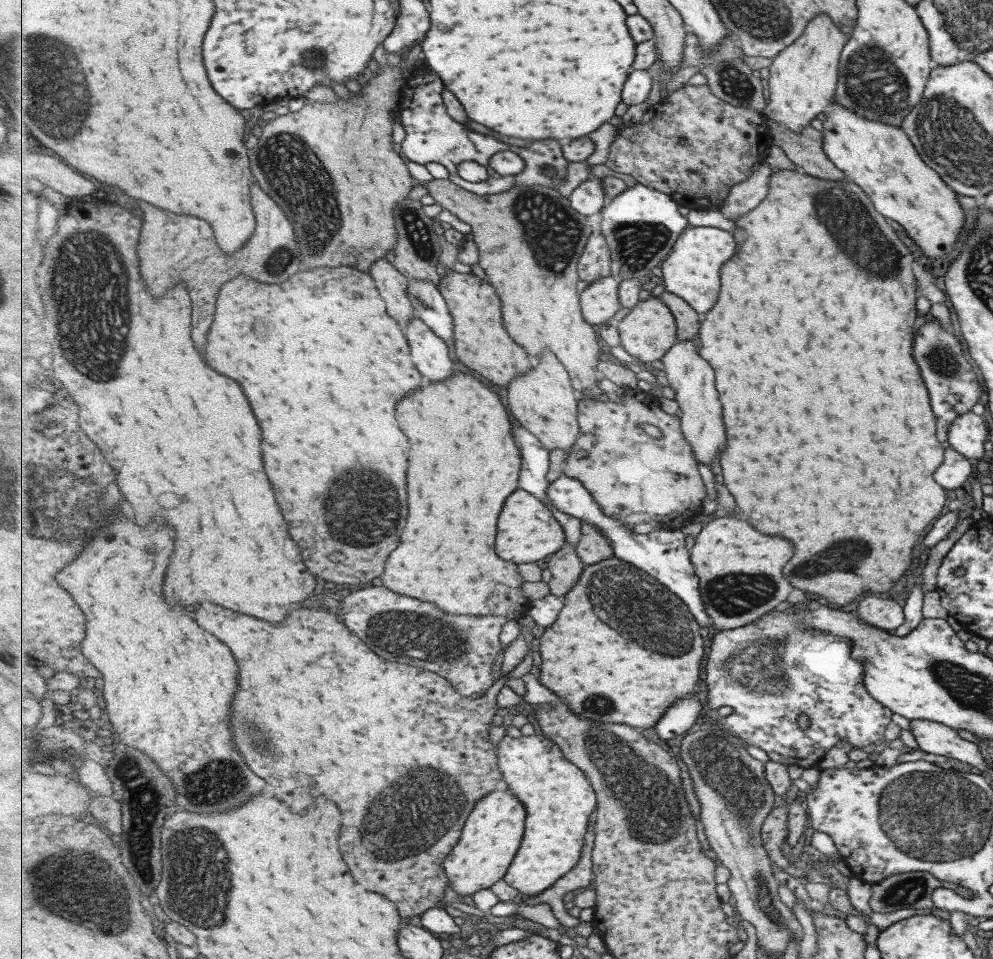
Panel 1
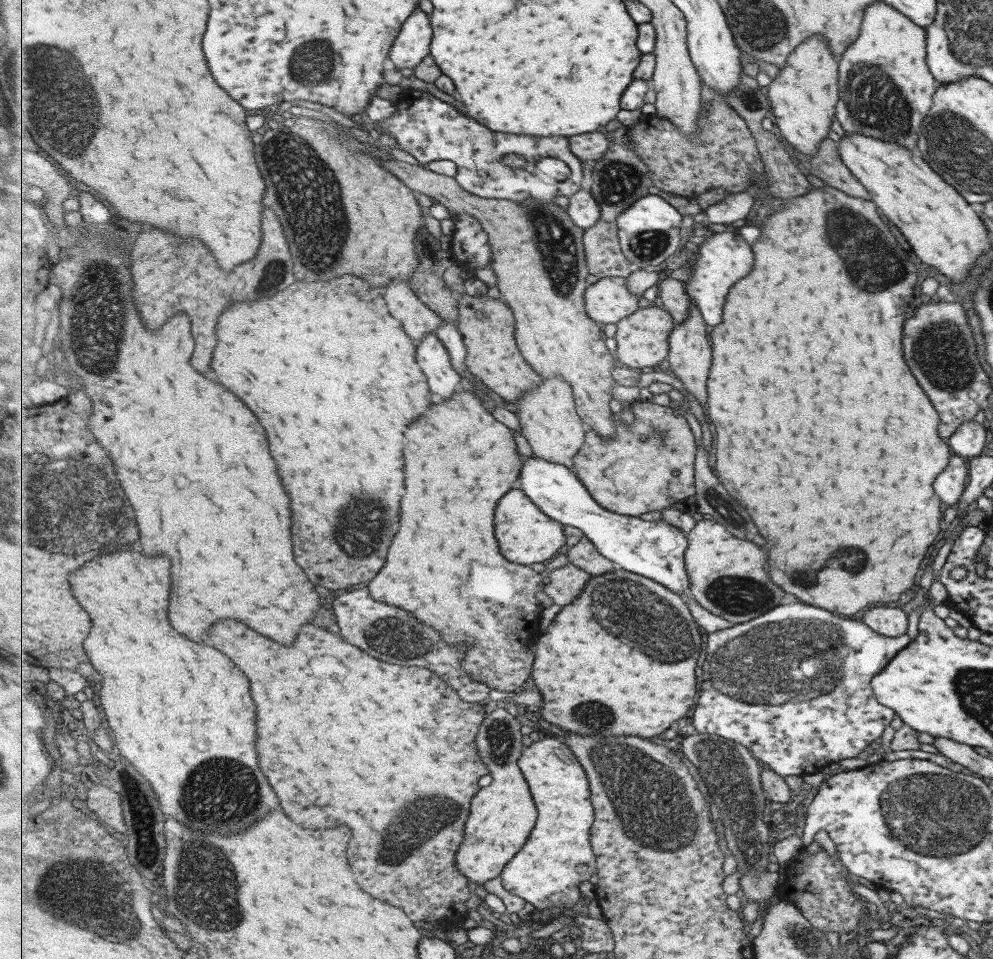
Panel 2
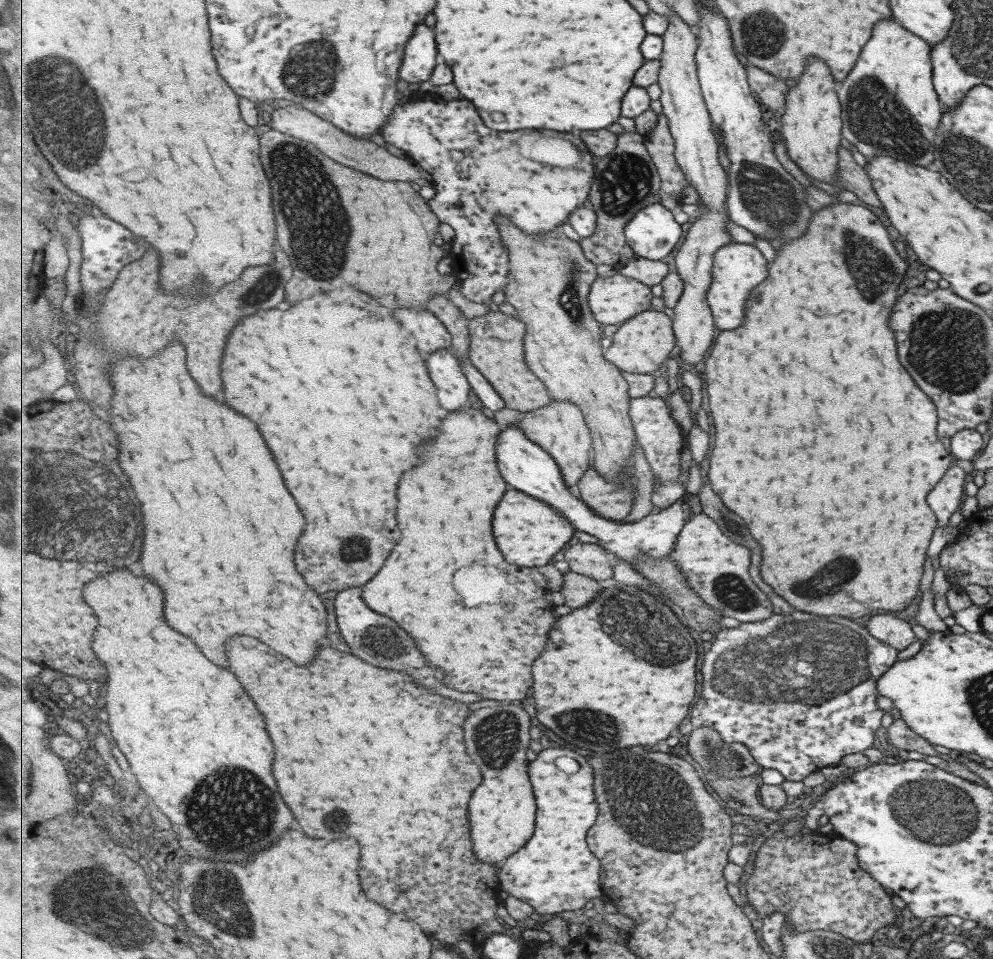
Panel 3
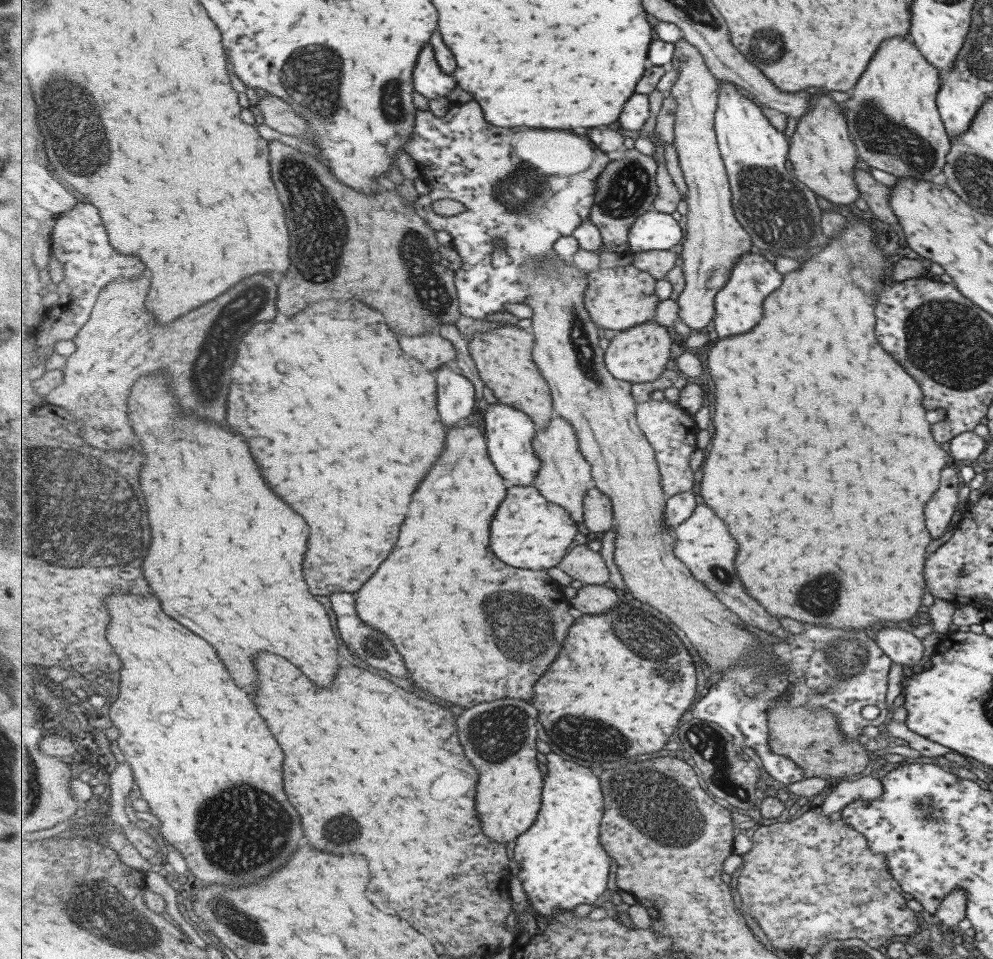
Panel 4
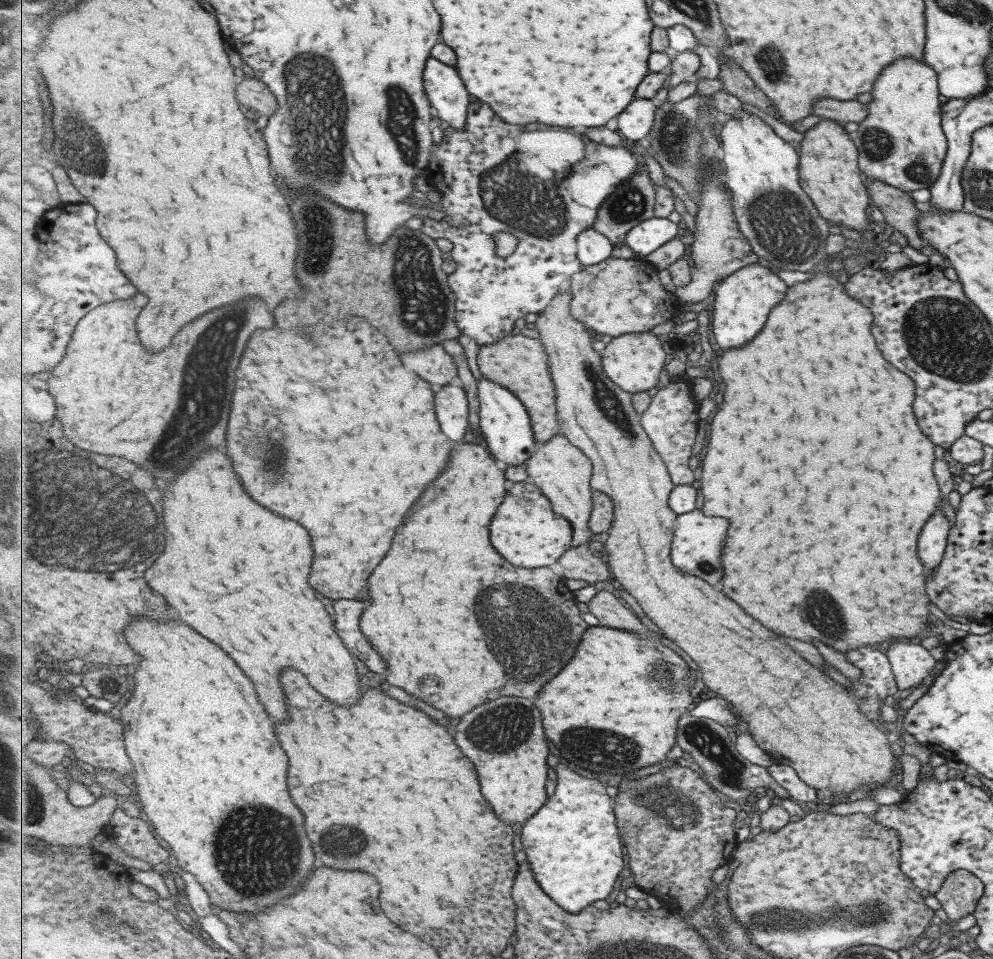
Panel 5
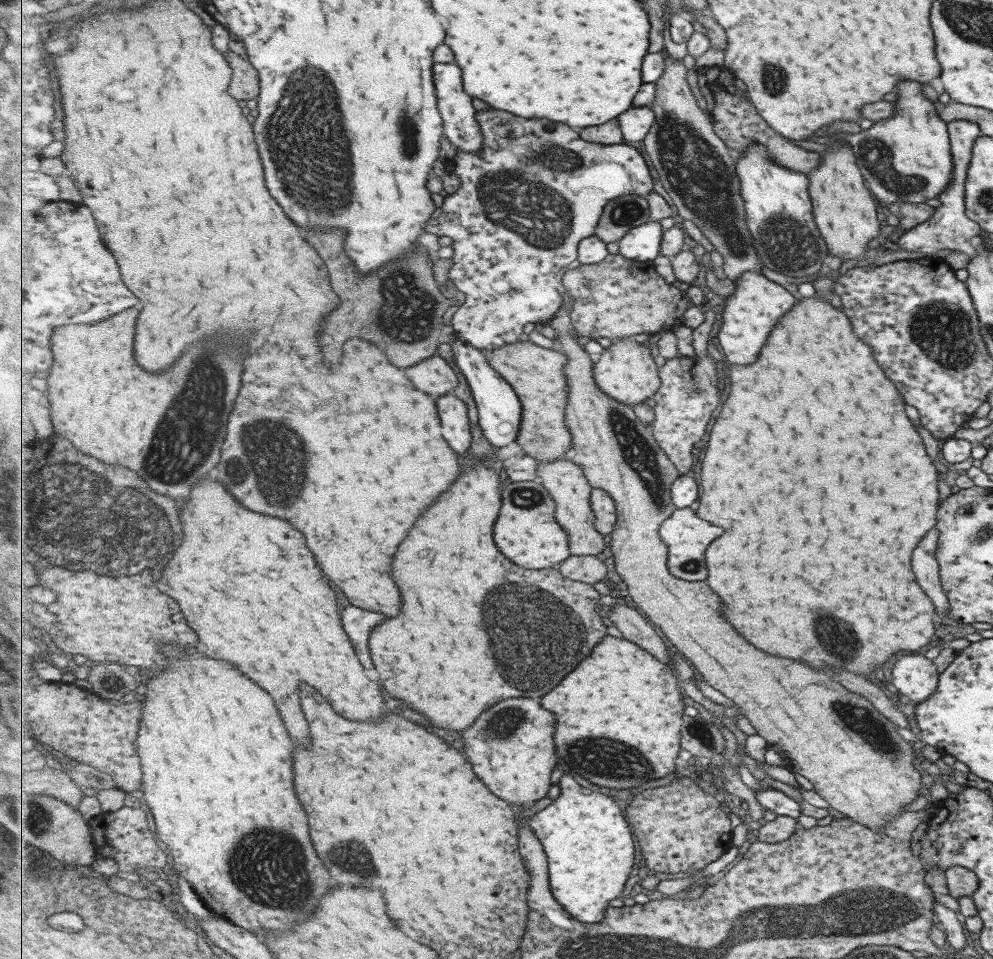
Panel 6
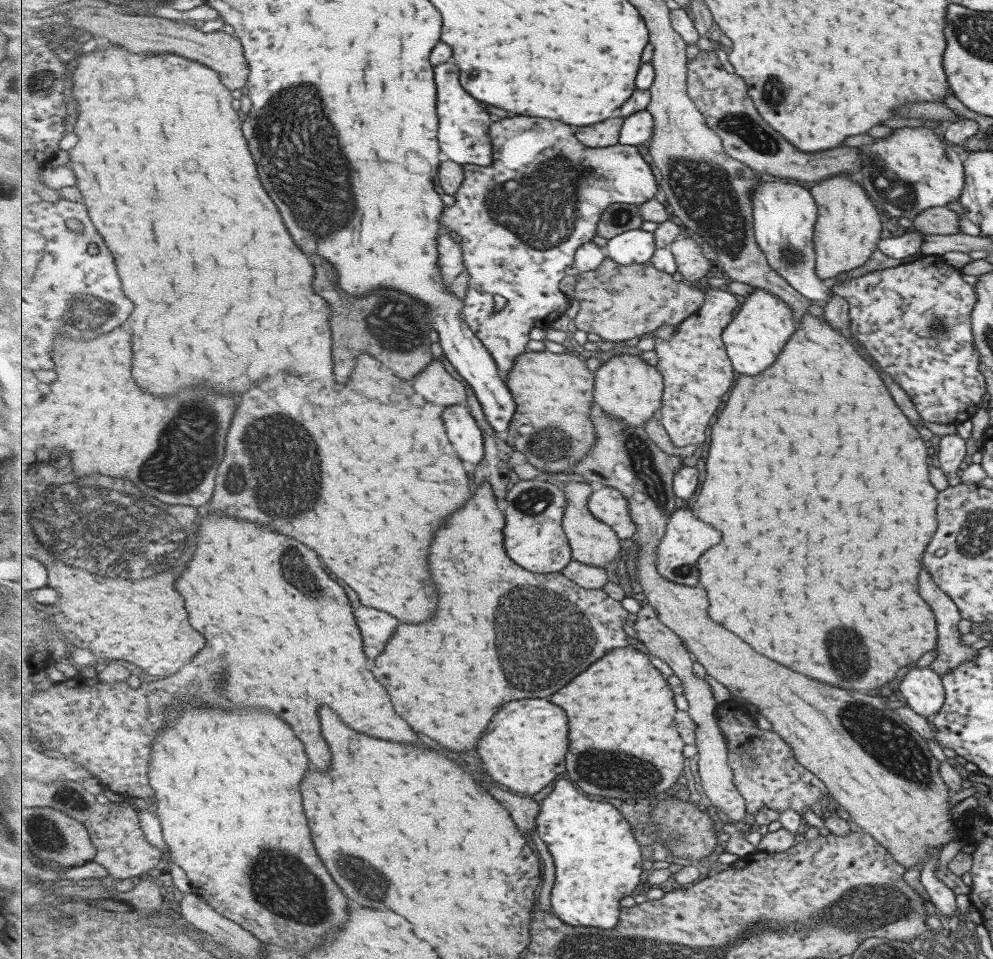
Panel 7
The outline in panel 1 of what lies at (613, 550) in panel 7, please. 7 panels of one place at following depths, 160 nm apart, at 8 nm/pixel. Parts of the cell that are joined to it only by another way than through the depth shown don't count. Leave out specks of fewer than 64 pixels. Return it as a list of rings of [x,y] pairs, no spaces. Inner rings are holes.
[[[549,350],[541,358],[534,359],[531,372],[517,376],[509,384],[509,406],[520,424],[538,436],[538,440],[550,451],[563,449],[570,452],[579,438],[581,400],[570,373],[561,360]]]

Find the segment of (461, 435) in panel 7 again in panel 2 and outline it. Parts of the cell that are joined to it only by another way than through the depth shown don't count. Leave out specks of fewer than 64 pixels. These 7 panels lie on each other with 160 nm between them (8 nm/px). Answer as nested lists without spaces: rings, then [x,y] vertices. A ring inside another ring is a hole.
[[[433,333],[427,334],[419,344],[419,364],[429,378],[431,390],[445,400],[457,390],[461,375],[451,362],[451,355],[442,341]]]

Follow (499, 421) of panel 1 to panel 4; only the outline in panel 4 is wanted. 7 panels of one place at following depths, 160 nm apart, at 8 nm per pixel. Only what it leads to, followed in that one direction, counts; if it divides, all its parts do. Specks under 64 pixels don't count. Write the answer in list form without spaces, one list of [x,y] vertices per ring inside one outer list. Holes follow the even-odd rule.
[[[475,417],[475,418],[473,418],[473,419],[471,419],[471,420],[469,420],[469,421],[467,421],[467,426],[463,426],[463,428],[451,428],[451,430],[449,430],[449,436],[447,436],[447,452],[443,452],[443,456],[441,456],[441,458],[439,458],[439,462],[437,462],[437,464],[435,464],[435,468],[433,468],[433,470],[431,470],[431,472],[429,472],[429,474],[427,474],[427,480],[423,480],[423,484],[421,484],[421,486],[419,486],[419,492],[415,492],[415,500],[413,500],[413,502],[411,502],[411,510],[409,510],[409,516],[407,516],[407,524],[403,524],[403,532],[401,532],[401,538],[399,538],[399,548],[395,548],[395,556],[391,556],[391,560],[387,560],[387,564],[383,564],[383,568],[379,568],[379,572],[377,572],[377,574],[375,574],[375,576],[373,576],[373,578],[371,578],[371,580],[369,580],[369,582],[367,582],[367,584],[364,584],[364,585],[363,585],[363,588],[361,588],[361,590],[359,590],[359,591],[358,591],[358,592],[357,592],[357,595],[358,595],[358,599],[357,599],[357,606],[356,606],[356,607],[357,607],[357,608],[358,608],[358,613],[359,613],[359,616],[360,616],[360,617],[361,617],[361,618],[362,618],[362,619],[363,619],[363,620],[364,620],[364,621],[365,621],[365,622],[366,622],[366,623],[367,623],[367,624],[370,624],[370,625],[371,625],[371,626],[372,626],[372,627],[375,627],[375,628],[378,628],[378,629],[379,629],[379,630],[380,630],[380,631],[381,631],[381,630],[383,630],[383,632],[384,632],[384,633],[385,633],[385,632],[387,632],[387,634],[389,634],[389,636],[388,636],[388,637],[391,637],[391,640],[395,640],[395,644],[397,644],[397,648],[399,648],[399,652],[403,652],[403,656],[407,656],[407,664],[406,664],[406,665],[407,665],[407,668],[411,668],[411,674],[409,674],[409,676],[411,676],[411,681],[412,681],[412,682],[413,682],[413,683],[414,683],[414,685],[415,685],[415,686],[419,686],[419,688],[420,688],[420,689],[421,689],[421,688],[423,688],[423,691],[424,691],[424,692],[428,692],[428,693],[429,693],[429,694],[432,694],[432,695],[435,695],[435,696],[437,696],[437,697],[439,697],[439,696],[441,696],[441,699],[443,699],[443,700],[445,700],[445,701],[449,701],[449,702],[451,702],[451,703],[453,703],[453,704],[457,704],[457,705],[459,705],[459,706],[461,706],[461,707],[465,707],[465,708],[466,708],[466,709],[470,709],[470,708],[473,708],[473,707],[474,707],[474,706],[477,706],[477,705],[478,705],[478,704],[481,704],[481,703],[486,703],[486,702],[487,702],[487,701],[494,701],[494,700],[501,700],[501,699],[502,699],[502,698],[503,698],[503,699],[505,699],[505,698],[513,698],[513,699],[519,699],[519,700],[523,700],[523,701],[526,701],[526,700],[529,700],[529,699],[532,699],[532,700],[533,700],[533,686],[535,686],[535,682],[537,682],[537,680],[539,680],[539,678],[541,678],[541,676],[543,676],[543,672],[545,672],[545,670],[547,670],[547,668],[549,668],[549,664],[553,664],[553,662],[555,662],[555,658],[557,658],[557,654],[559,654],[559,652],[561,652],[561,648],[563,648],[563,636],[565,636],[565,638],[567,638],[567,634],[568,634],[568,632],[569,632],[569,628],[570,628],[570,626],[573,626],[573,623],[574,623],[574,622],[575,622],[575,621],[576,621],[576,618],[573,618],[573,616],[571,616],[571,614],[569,614],[569,609],[570,609],[570,608],[571,608],[571,607],[573,607],[573,606],[572,606],[572,601],[571,601],[571,599],[570,599],[570,598],[567,598],[567,596],[565,596],[565,594],[563,594],[563,591],[562,591],[562,590],[561,590],[561,587],[560,587],[560,586],[559,586],[559,585],[558,585],[558,584],[555,584],[555,582],[554,582],[554,580],[553,580],[553,579],[551,579],[551,576],[549,576],[549,572],[547,572],[547,571],[543,571],[543,570],[527,570],[527,574],[525,574],[525,570],[521,570],[521,568],[511,568],[511,566],[507,566],[507,564],[505,564],[505,562],[501,562],[501,560],[499,560],[499,558],[497,558],[497,556],[495,556],[495,552],[493,552],[493,550],[491,550],[491,542],[489,542],[489,538],[491,538],[491,520],[493,520],[493,516],[495,516],[495,514],[497,514],[497,510],[499,510],[499,506],[501,506],[501,502],[503,502],[503,500],[505,500],[505,498],[507,498],[507,486],[505,486],[505,479],[504,479],[504,478],[501,478],[501,476],[499,476],[499,472],[497,472],[497,470],[498,470],[498,469],[497,469],[497,468],[496,468],[496,466],[495,466],[495,463],[494,463],[494,461],[493,461],[493,462],[491,462],[491,457],[490,457],[490,450],[489,450],[489,448],[488,448],[488,440],[487,440],[487,437],[486,437],[486,433],[485,433],[485,431],[484,431],[484,430],[483,430],[483,426],[482,426],[482,423],[481,423],[481,420],[480,420],[480,418],[479,418],[479,417]],[[513,596],[525,596],[525,598],[527,598],[527,609],[526,609],[526,608],[525,608],[525,607],[524,607],[524,606],[522,606],[522,603],[521,603],[521,602],[520,602],[520,601],[518,601],[518,600],[515,600],[515,599],[513,599]],[[505,611],[507,611],[507,612],[508,612],[508,614],[509,614],[509,615],[503,615],[503,616],[506,616],[506,617],[507,617],[507,616],[509,616],[509,617],[510,617],[510,619],[499,619],[499,620],[497,620],[497,624],[495,624],[495,618],[497,618],[497,617],[500,617],[500,616],[501,616],[501,615],[500,615],[500,614],[501,614],[501,613],[502,613],[502,612],[505,612]]]

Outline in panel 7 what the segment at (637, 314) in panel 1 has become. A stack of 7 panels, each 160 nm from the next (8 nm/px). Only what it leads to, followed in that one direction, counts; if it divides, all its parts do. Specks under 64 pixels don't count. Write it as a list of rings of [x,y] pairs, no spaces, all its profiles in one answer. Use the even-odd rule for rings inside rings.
[[[620,354],[611,357],[597,370],[594,403],[608,415],[627,421],[630,425],[643,427],[663,405],[665,380],[656,366],[647,364],[643,358],[633,354]]]

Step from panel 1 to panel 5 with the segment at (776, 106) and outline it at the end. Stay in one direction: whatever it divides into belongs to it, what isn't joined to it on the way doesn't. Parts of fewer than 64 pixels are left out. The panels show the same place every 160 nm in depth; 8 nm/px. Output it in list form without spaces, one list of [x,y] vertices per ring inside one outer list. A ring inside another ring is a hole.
[[[822,119],[803,133],[797,146],[798,176],[807,196],[815,200],[814,207],[823,212],[823,219],[861,232],[871,221],[867,209],[871,202],[867,189],[859,178],[857,149],[843,125],[831,119]]]

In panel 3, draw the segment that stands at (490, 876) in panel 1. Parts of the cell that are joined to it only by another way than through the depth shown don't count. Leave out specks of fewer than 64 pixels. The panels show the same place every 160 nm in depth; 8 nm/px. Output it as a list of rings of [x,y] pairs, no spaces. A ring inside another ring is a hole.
[[[499,702],[493,707],[483,707],[474,710],[466,720],[467,752],[482,768],[483,782],[475,790],[471,800],[471,832],[475,854],[481,862],[497,862],[501,865],[507,858],[521,851],[531,841],[535,833],[538,819],[538,800],[534,793],[534,785],[530,779],[529,758],[527,750],[531,744],[531,714],[516,702]]]

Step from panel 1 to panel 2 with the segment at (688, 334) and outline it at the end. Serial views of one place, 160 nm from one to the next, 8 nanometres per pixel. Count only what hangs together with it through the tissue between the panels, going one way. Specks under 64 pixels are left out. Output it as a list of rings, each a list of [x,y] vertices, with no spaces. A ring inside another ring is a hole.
[[[664,276],[659,283],[660,298],[659,304],[663,309],[667,309],[675,319],[676,324],[683,324],[690,316],[692,302],[686,293],[684,282]]]

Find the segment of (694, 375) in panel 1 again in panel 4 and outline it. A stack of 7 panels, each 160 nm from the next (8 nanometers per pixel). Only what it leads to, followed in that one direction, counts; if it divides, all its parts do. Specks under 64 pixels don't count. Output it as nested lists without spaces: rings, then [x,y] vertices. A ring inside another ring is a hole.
[[[687,39],[675,44],[675,54],[668,69],[680,70],[678,79],[670,91],[675,98],[675,140],[679,162],[689,185],[686,215],[686,238],[680,257],[685,274],[685,290],[676,298],[677,318],[691,332],[705,330],[715,316],[715,299],[718,291],[728,283],[732,270],[741,256],[749,253],[754,242],[739,222],[733,205],[733,192],[726,161],[722,157],[715,126],[719,79],[706,63],[703,53]]]

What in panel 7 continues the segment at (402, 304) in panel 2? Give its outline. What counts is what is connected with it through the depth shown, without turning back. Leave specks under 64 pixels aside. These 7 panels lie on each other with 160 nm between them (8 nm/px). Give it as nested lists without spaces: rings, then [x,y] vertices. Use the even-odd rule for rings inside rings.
[[[434,361],[413,380],[415,390],[437,406],[465,405],[465,384],[447,372],[444,364]]]

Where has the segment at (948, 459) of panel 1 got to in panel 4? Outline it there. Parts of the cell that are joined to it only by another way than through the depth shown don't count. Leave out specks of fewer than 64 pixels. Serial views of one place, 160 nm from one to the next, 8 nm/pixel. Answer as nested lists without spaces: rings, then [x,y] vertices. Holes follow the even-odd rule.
[[[953,465],[943,468],[939,476],[939,488],[933,492],[931,500],[925,504],[925,528],[935,540],[945,532],[957,504],[957,492],[961,487],[959,473]]]

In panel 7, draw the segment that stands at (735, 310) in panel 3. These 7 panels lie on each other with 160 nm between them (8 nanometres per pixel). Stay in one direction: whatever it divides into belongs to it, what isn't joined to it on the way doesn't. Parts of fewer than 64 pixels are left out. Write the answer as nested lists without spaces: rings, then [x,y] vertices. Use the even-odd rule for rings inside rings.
[[[754,289],[745,302],[740,306],[734,321],[723,333],[726,350],[732,360],[733,367],[741,374],[761,374],[771,364],[777,362],[779,350],[783,348],[785,340],[796,329],[791,322],[791,307],[780,296],[767,289]]]

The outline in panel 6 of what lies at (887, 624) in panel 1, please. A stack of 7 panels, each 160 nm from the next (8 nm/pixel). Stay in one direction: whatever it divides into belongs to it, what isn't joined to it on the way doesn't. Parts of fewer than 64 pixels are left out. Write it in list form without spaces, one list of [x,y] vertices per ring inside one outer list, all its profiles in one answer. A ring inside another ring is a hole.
[[[916,652],[897,657],[891,668],[891,682],[903,700],[916,705],[935,690],[938,675],[931,661]]]

